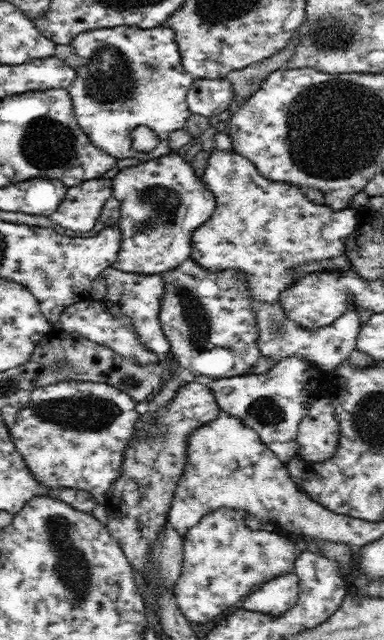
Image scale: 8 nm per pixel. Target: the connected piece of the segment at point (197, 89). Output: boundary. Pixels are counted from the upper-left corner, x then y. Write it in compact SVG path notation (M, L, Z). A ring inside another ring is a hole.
M193 79L186 103L192 114L202 114L214 121L230 107L235 97L232 83L226 79Z

